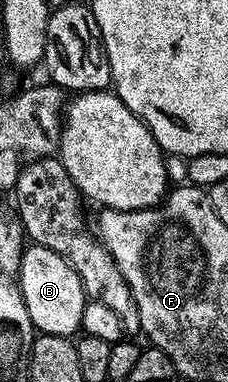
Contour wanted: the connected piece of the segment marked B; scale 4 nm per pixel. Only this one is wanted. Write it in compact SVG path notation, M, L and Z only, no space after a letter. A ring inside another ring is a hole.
M40 243L24 246L17 282L25 309L29 309L29 321L33 321L36 332L71 337L80 330L81 313L85 313L89 300L81 285L81 277L77 277L73 265L69 265L61 253L53 253L53 249L45 249Z

